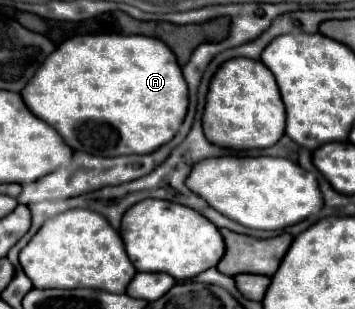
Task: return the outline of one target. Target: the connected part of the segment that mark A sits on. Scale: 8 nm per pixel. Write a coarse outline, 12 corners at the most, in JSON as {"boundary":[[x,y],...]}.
{"boundary":[[158,38],[64,40],[26,106],[96,156],[154,152],[188,86]]}

